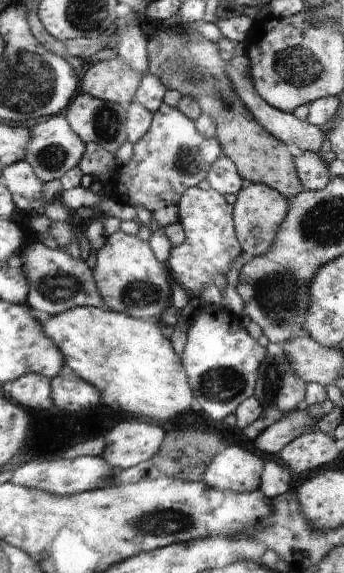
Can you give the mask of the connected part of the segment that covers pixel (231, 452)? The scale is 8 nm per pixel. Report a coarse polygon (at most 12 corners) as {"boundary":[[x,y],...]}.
{"boundary":[[232,446],[213,459],[205,482],[245,493],[260,488],[264,462]]}

